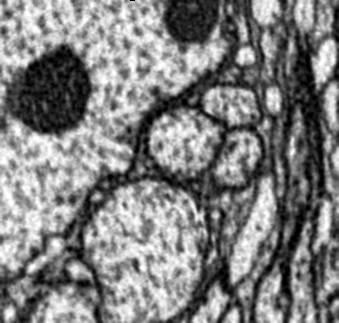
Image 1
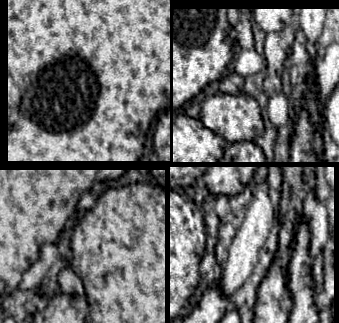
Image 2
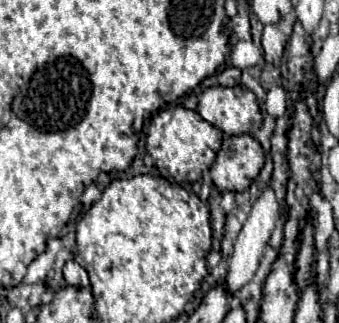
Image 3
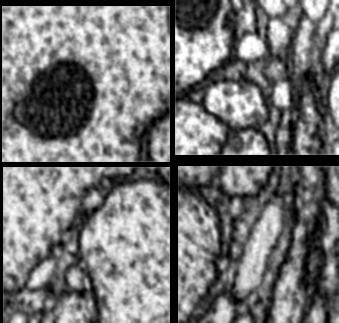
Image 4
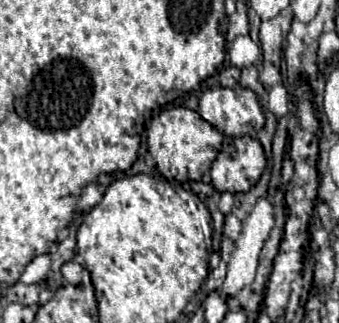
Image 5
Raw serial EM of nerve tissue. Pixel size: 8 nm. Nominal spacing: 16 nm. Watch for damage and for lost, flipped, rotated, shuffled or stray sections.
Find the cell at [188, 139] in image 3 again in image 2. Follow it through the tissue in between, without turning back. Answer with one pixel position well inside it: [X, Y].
[185, 152]

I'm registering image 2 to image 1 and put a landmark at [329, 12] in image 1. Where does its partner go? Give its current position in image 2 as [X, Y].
[338, 16]

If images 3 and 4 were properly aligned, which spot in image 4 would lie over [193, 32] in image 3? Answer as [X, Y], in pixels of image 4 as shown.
[198, 25]

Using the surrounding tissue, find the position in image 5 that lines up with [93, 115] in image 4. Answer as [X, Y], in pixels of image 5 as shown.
[92, 107]

